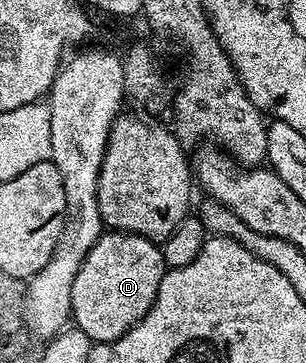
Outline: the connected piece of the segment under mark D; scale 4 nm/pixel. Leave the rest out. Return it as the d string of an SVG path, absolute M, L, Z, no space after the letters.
M107 230L88 249L84 263L80 265L80 273L76 273L76 281L72 281L72 316L76 326L90 338L91 344L111 343L128 329L132 329L152 309L152 301L156 301L156 289L160 289L160 281L167 273L167 265L162 256L161 246L155 240L145 239L139 235L130 235L126 231Z

